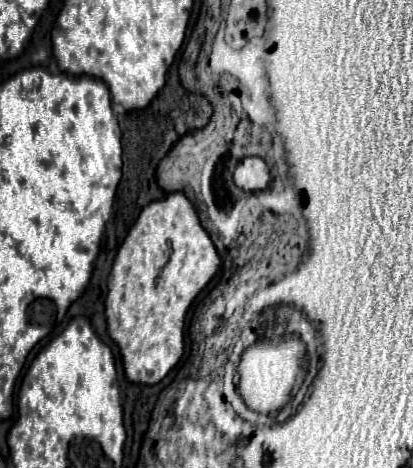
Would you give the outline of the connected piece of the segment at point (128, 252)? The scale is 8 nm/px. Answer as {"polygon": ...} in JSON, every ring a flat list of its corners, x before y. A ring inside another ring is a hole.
{"polygon":[[172,192,142,208,136,224,122,242,108,276,106,322,110,338,120,346,124,370,130,382,158,384,180,360,184,350,184,318,196,294,220,268,220,256,202,228,198,214,184,192]]}

